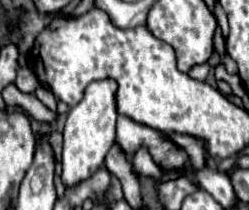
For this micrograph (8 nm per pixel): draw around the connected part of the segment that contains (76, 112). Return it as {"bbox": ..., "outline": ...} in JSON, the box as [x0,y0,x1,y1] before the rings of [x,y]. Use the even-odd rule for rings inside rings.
{"bbox":[61,80,117,188],"outline":[[[113,80],[91,82],[85,90],[85,98],[77,106],[73,106],[67,114],[63,130],[63,160],[61,160],[63,164],[61,182],[67,188],[77,186],[85,178],[91,178],[103,166],[105,154],[115,144],[115,120],[117,120],[115,90],[117,86]]]}

